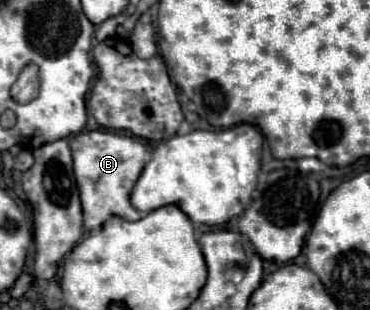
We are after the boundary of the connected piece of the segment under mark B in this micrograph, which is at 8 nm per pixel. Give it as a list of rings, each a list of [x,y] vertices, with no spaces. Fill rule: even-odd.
[[[86,131],[70,139],[70,149],[86,229],[102,227],[110,215],[118,215],[126,221],[142,219],[142,213],[130,205],[132,187],[138,181],[148,157],[146,147],[138,139],[110,131]]]

